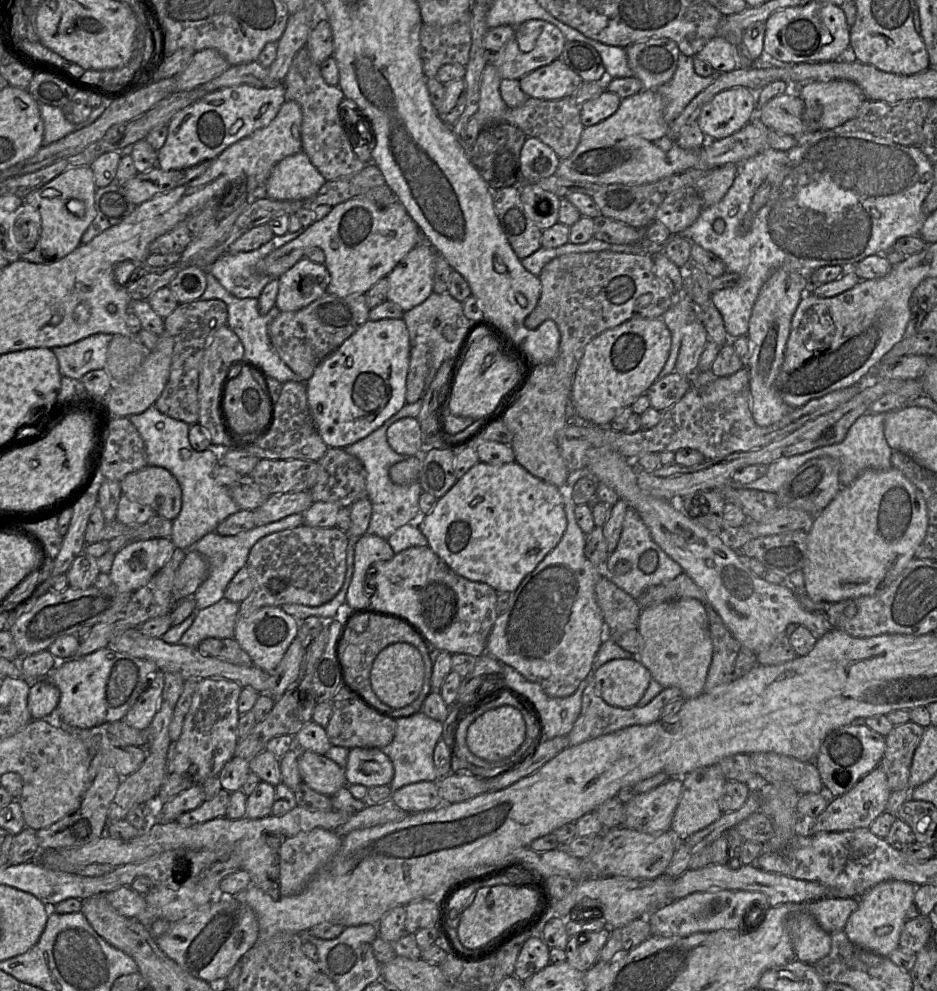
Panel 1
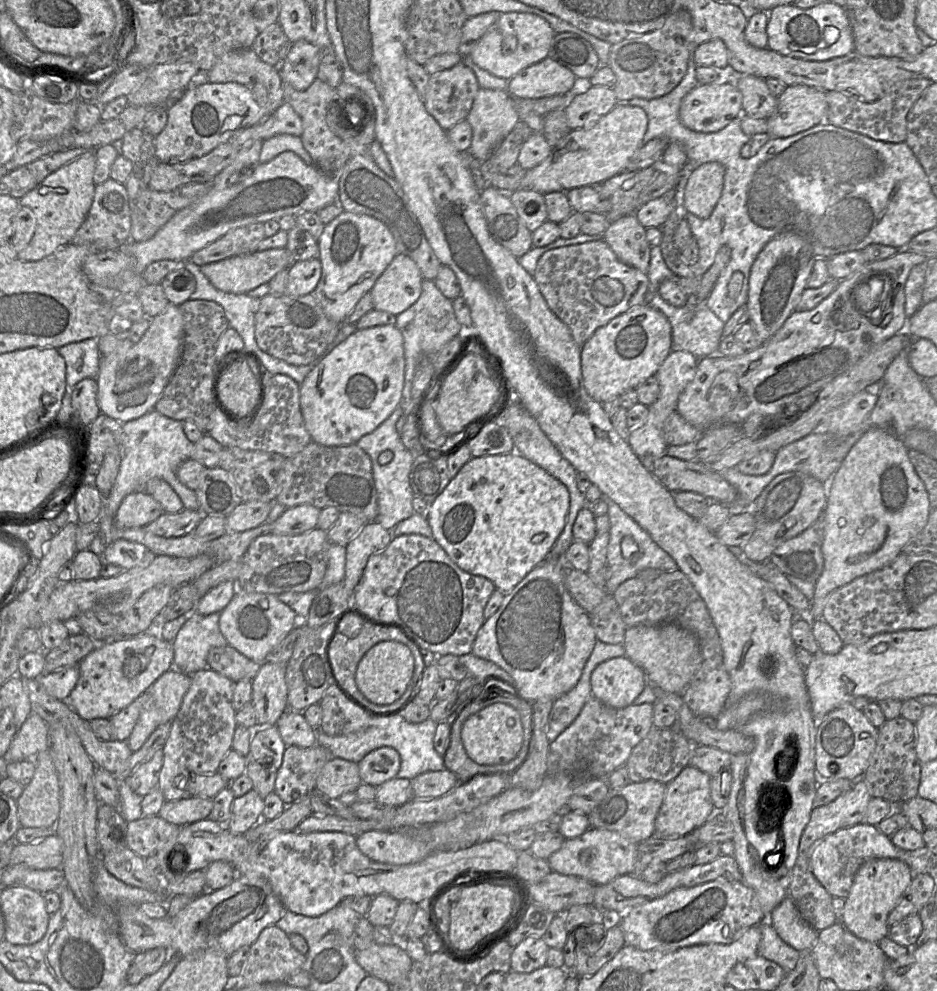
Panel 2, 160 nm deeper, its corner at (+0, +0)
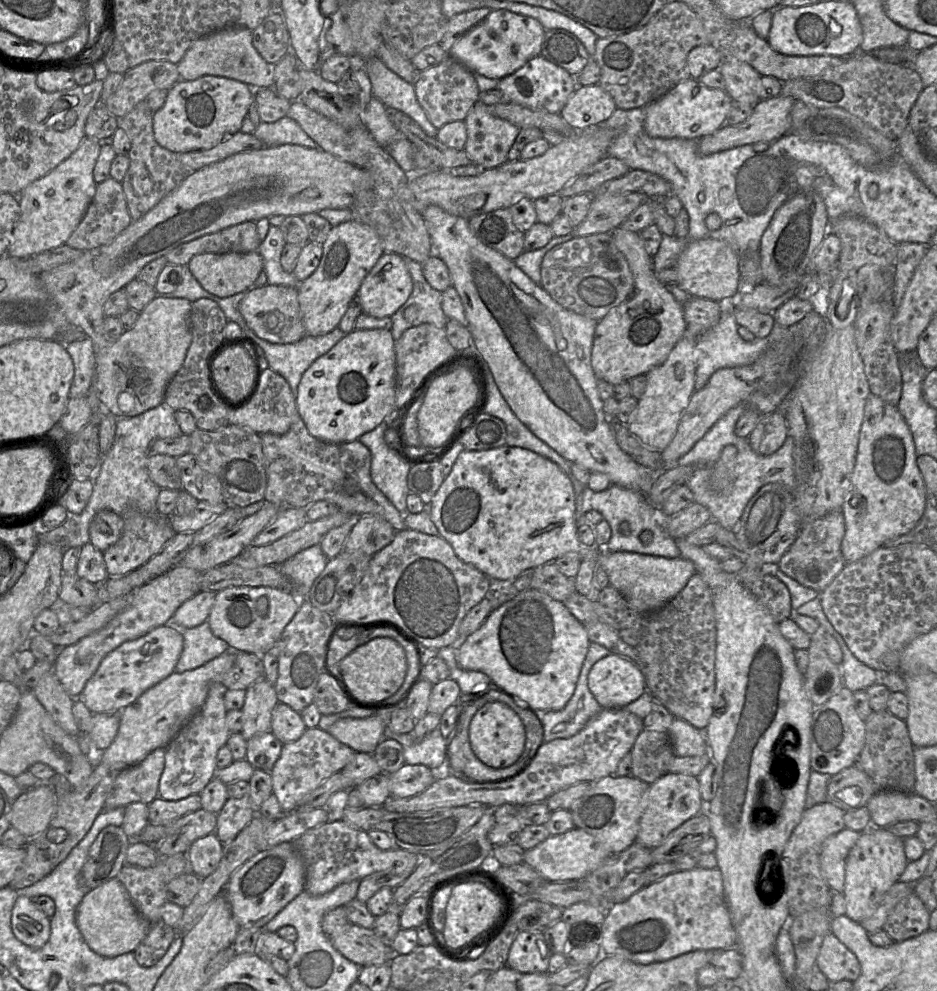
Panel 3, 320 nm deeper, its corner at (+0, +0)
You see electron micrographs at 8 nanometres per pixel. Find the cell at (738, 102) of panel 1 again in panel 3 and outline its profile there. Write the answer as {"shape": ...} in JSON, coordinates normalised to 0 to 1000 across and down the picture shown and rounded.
{"shape":[[[736,78],[688,107],[687,131],[697,139],[746,141],[775,125],[781,99],[773,91],[756,89]]]}

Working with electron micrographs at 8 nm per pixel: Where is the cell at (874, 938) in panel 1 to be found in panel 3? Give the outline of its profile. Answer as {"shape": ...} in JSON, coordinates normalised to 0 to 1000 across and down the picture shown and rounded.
{"shape":[[[930,834],[920,840],[903,867],[900,898],[902,923],[914,931],[931,923],[943,903],[959,890],[968,871],[964,846],[954,843],[948,836]]]}

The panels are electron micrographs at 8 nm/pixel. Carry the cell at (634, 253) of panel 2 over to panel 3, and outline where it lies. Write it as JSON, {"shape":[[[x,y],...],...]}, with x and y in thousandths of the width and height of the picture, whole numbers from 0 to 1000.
{"shape":[[[658,229],[652,238],[676,277],[677,295],[670,303],[652,312],[637,325],[631,369],[637,382],[658,388],[705,369],[731,338],[732,323],[728,307],[701,283],[696,259],[691,255],[682,235]]]}

